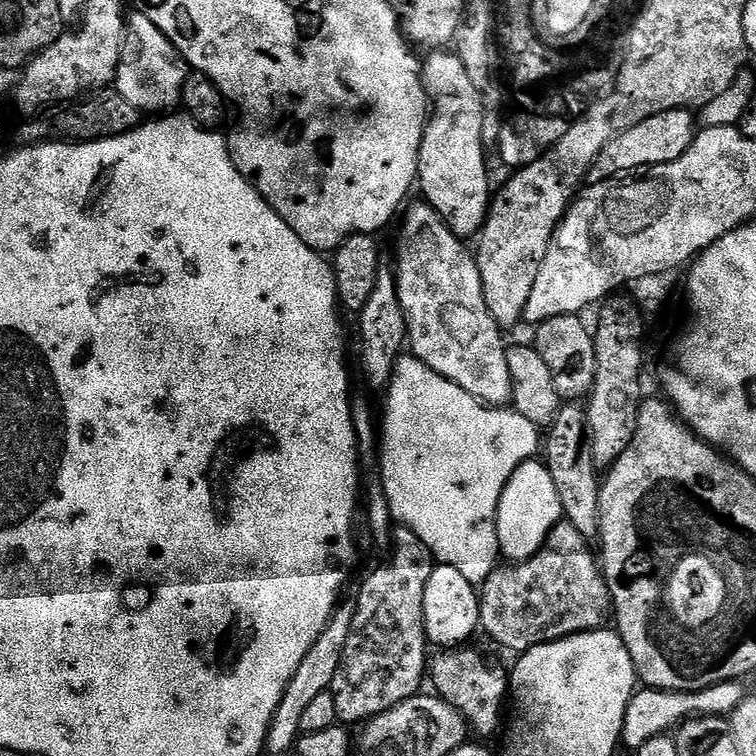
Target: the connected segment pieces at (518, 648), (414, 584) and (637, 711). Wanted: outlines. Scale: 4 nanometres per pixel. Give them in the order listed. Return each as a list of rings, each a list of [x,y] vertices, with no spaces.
[[[561,519],[550,530],[548,541],[538,554],[515,566],[498,566],[484,580],[480,593],[480,628],[496,644],[523,654],[534,646],[549,644],[575,632],[594,632],[605,627],[613,615],[612,595],[597,557],[590,549],[590,541],[571,524]]]
[[[400,526],[395,529],[394,547],[388,557],[389,560],[381,568],[374,569],[365,578],[360,588],[360,597],[355,597],[356,617],[350,626],[350,638],[346,638],[346,650],[330,689],[338,709],[338,721],[344,726],[363,725],[378,714],[417,695],[421,691],[420,683],[423,680],[425,683],[430,668],[430,645],[424,629],[424,591],[434,567],[432,555],[418,534]]]
[[[731,680],[697,692],[663,692],[660,688],[644,688],[637,691],[633,695],[632,701],[626,706],[626,718],[620,735],[623,747],[626,746],[629,750],[638,749],[646,742],[650,742],[650,738],[671,733],[685,720],[697,716],[731,717],[733,710],[742,699],[740,687],[741,685],[737,681]]]

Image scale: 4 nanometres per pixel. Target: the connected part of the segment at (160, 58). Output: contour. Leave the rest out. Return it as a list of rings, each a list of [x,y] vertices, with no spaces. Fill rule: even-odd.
[[[136,10],[133,16],[131,13],[126,20],[124,49],[114,81],[115,91],[141,114],[168,114],[181,107],[184,83],[189,75],[190,69],[184,63],[182,54],[170,42],[170,38],[166,38],[166,34],[152,24],[147,11]]]

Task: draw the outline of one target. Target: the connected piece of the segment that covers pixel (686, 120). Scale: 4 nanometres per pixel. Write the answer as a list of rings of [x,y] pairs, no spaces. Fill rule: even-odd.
[[[671,108],[662,114],[654,114],[646,118],[646,122],[638,122],[638,126],[615,136],[600,151],[588,171],[587,183],[601,184],[607,180],[615,180],[618,176],[636,174],[659,164],[674,162],[674,158],[682,158],[682,154],[686,154],[697,131],[697,117],[689,109]]]

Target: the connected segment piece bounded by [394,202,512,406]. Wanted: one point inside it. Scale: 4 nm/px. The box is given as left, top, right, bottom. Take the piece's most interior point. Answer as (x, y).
(450, 328)

